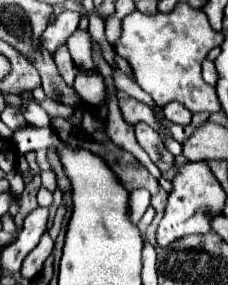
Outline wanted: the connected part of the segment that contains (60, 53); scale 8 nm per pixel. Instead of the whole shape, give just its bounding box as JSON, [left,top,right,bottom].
[54,44,78,86]

